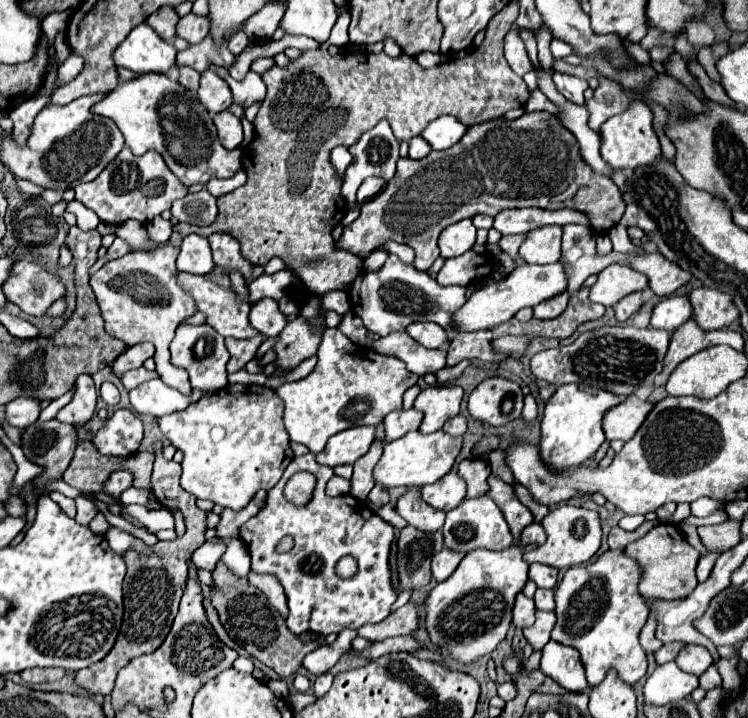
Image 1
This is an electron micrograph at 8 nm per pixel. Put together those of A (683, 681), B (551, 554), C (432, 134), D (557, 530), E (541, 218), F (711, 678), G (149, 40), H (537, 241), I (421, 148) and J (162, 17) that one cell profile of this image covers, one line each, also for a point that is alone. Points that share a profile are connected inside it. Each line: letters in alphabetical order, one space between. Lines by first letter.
A
B D
C
E
F
G
H
I
J

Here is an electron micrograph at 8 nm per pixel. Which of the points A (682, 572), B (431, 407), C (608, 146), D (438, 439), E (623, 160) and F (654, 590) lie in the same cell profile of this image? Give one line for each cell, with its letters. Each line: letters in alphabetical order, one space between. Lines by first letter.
A F
B
C E
D

